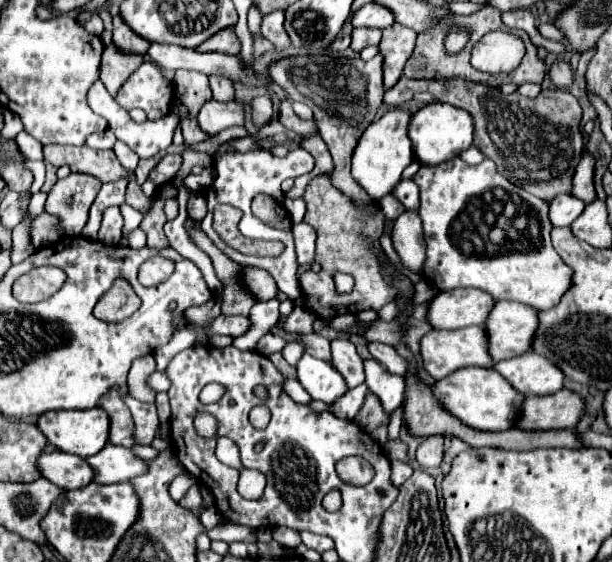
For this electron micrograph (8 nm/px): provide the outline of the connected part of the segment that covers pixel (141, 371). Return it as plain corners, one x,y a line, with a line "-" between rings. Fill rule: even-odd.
144,355
144,357
138,357
134,363
132,363
132,369
128,373
128,389
130,389
130,395
138,401
144,401
144,403
154,403
154,397
156,393
152,393
148,387
146,387
146,379
148,375
154,371
156,363
154,363
154,357
152,355

